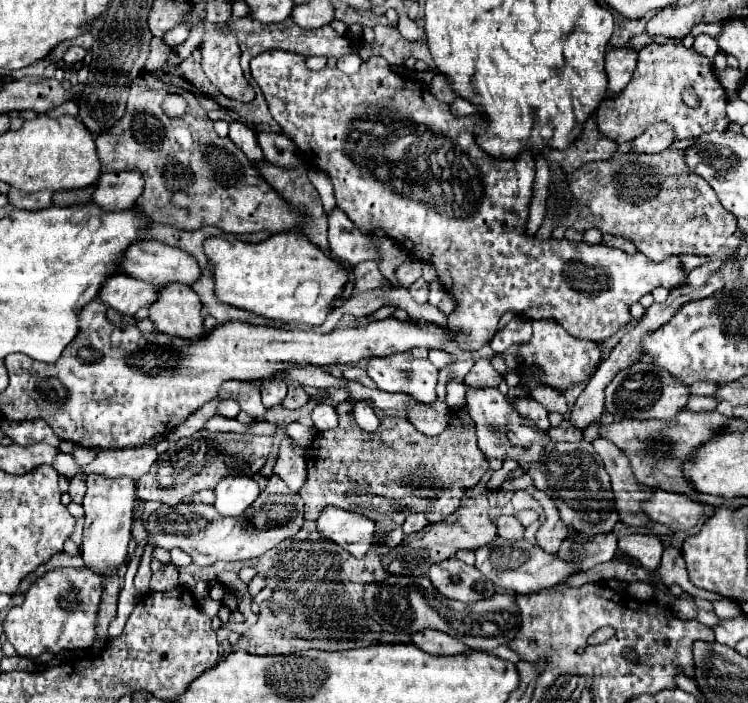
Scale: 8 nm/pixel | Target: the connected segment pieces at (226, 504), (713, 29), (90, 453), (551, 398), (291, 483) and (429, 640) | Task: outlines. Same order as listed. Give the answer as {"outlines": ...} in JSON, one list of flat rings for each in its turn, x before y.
{"outlines":[[[225,477,215,487,213,507,227,517,241,515,257,497,259,485,251,477]],[[701,23,701,25,697,25,697,27,691,31,691,35,699,35,699,33,707,33,707,35,711,35,711,37,719,39,719,35,721,35,721,23]],[[75,447,73,455,75,455,75,459,77,459,79,465,89,465,89,463,95,459,97,451,93,451,93,449,85,449,85,447]],[[539,387,539,389,535,389,535,391,531,393,531,397,533,397,535,401,543,403,543,407,547,407,547,411,557,411,557,413,565,415,567,409,569,409,569,407,567,407,567,401,565,401,565,397,563,397,563,393,557,391,557,389,551,389,551,387]],[[287,439,281,441,279,459,275,463,275,473,287,483,293,493,299,493,305,483,305,457,291,447]],[[433,629,415,633,413,643,431,655,457,655,469,651,465,643,453,639,451,635,445,635,443,631,433,631]]]}

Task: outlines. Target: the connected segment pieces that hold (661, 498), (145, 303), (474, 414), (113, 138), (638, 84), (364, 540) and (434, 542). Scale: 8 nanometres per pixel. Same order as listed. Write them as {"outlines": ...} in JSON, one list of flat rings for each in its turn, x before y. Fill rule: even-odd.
{"outlines":[[[657,487,651,489,649,501,645,501,641,507,651,521,659,521,675,531,695,527,703,515,703,503,693,501,683,493,669,493]],[[115,273,103,281,97,299,119,313,135,315,137,309,149,307,157,299,157,287,125,273]],[[465,389,465,409,477,425,479,449,497,461,505,461,509,455,507,433,513,425,523,425,517,411,509,407,509,399,499,389]],[[137,77,131,85,131,91,129,91,129,101,127,101,127,111,123,115,121,121,117,121,109,133,101,135,95,139,97,143,97,155,99,155,99,161,101,161,101,171,103,173,121,173,121,171,139,171,143,177,145,177,145,191,143,195,137,199,135,207,141,215,149,217,151,221,155,223,161,223,161,225,171,225,171,227,181,227,181,231,195,231,199,227,205,227,205,225,213,225,213,227,219,227,227,233,255,233,255,231,271,231,271,233,279,233,279,231,287,231,287,229,293,229,295,223,297,223,297,215,293,213,293,209,271,189,271,185,259,175,259,171,247,161,247,157,231,143,231,139,221,139,215,129,213,129,213,121,207,117,207,113,197,105,197,101,191,101,189,103,189,109,183,117,177,117,177,119,169,119,163,111,161,111,161,103,157,101,157,89,147,85,145,77]],[[671,39,663,45,651,43,643,47,629,85,615,99,605,99,595,115,599,133,617,145,639,137,649,125,661,121,667,121,673,127,675,141,683,141,709,131,725,131,729,125,725,105,727,95,723,85,713,75,711,61,693,49,685,49,679,39],[685,91,695,91,699,97,699,107,689,107,683,103]],[[325,507,317,519,317,533,349,551,353,557,365,557,365,545,373,543,375,523,365,515,343,511,337,507]],[[471,497,465,507,459,507,449,519,431,523,419,533,413,533,403,539,401,545,391,549,387,555,383,555,383,567,387,567,393,575,427,575,429,567,437,561,449,559,455,555,457,549,477,549,483,545,489,545,497,537,497,525,489,517,489,501,487,497]]]}

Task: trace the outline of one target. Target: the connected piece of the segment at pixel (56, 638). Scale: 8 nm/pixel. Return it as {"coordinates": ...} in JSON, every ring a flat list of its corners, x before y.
{"coordinates":[[55,569,39,577,25,593,23,605,11,607,3,619,3,633,23,657,39,657,45,651,87,649,95,639,95,615,101,599,101,579,89,569]]}

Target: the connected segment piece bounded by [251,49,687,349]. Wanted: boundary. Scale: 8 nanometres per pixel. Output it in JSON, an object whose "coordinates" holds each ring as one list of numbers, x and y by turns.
{"coordinates":[[265,51,261,55,257,55,251,61,251,75,257,81,257,85,261,87,265,101,269,105,269,111,273,115,273,119,283,127,283,133,299,147,305,163,325,171,333,183,335,189,335,199,337,199,337,207,341,211,347,213,347,217,361,229,365,231,365,235,373,235,377,229,385,231,387,237,395,239,401,249,413,257,419,259,423,263,429,263,437,269,439,281,443,283,443,287,453,295,455,299,455,309,453,313,447,317,449,327,453,327,455,331,459,331,463,337,457,337,457,345,461,349,479,349,483,343,491,341,491,337,497,331,499,319,503,313,513,311,517,315,525,315,531,319,555,319,557,323,563,325,563,329,577,337,577,339,593,339,593,341,603,341,607,337,611,337,619,327,623,327,631,315,629,315,629,307,633,303,637,303,645,293,651,293,655,287,665,287,665,289,673,289,679,287,687,281,681,261,679,257,669,257,661,263,655,263,651,259,647,259,643,253,639,255,627,255,621,249,615,247,607,247,603,243,597,245,589,245,585,241,569,241,569,239,555,239,549,237,545,241,537,239,535,235,527,233,527,219,529,219,529,205,533,199,533,183,535,183,535,161,533,161,533,153,531,151,523,151,521,155,513,157,513,159,497,159,493,155,489,155,487,151,483,151,477,145,477,135,475,135,475,127,487,127,487,117,481,113,469,115,469,117,457,117,451,113,447,103,437,101,431,91,427,89,419,89,417,81,411,79,403,79,401,75,395,75,393,69,389,67,389,63,383,57,369,57,367,61,363,61,361,69,355,75,345,75,339,69,321,69,321,71,309,71,305,65,305,57,297,55,297,53,289,53,289,51]]}

